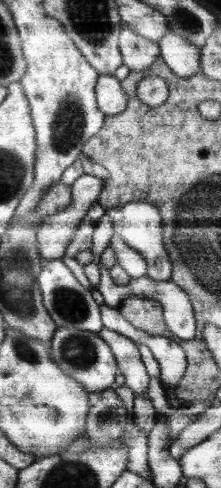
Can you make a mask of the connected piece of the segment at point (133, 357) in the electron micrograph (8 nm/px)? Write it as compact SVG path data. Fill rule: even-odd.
M104 328L97 334L110 346L116 358L118 373L124 376L127 391L135 395L147 393L151 377L142 361L138 344L111 329Z

